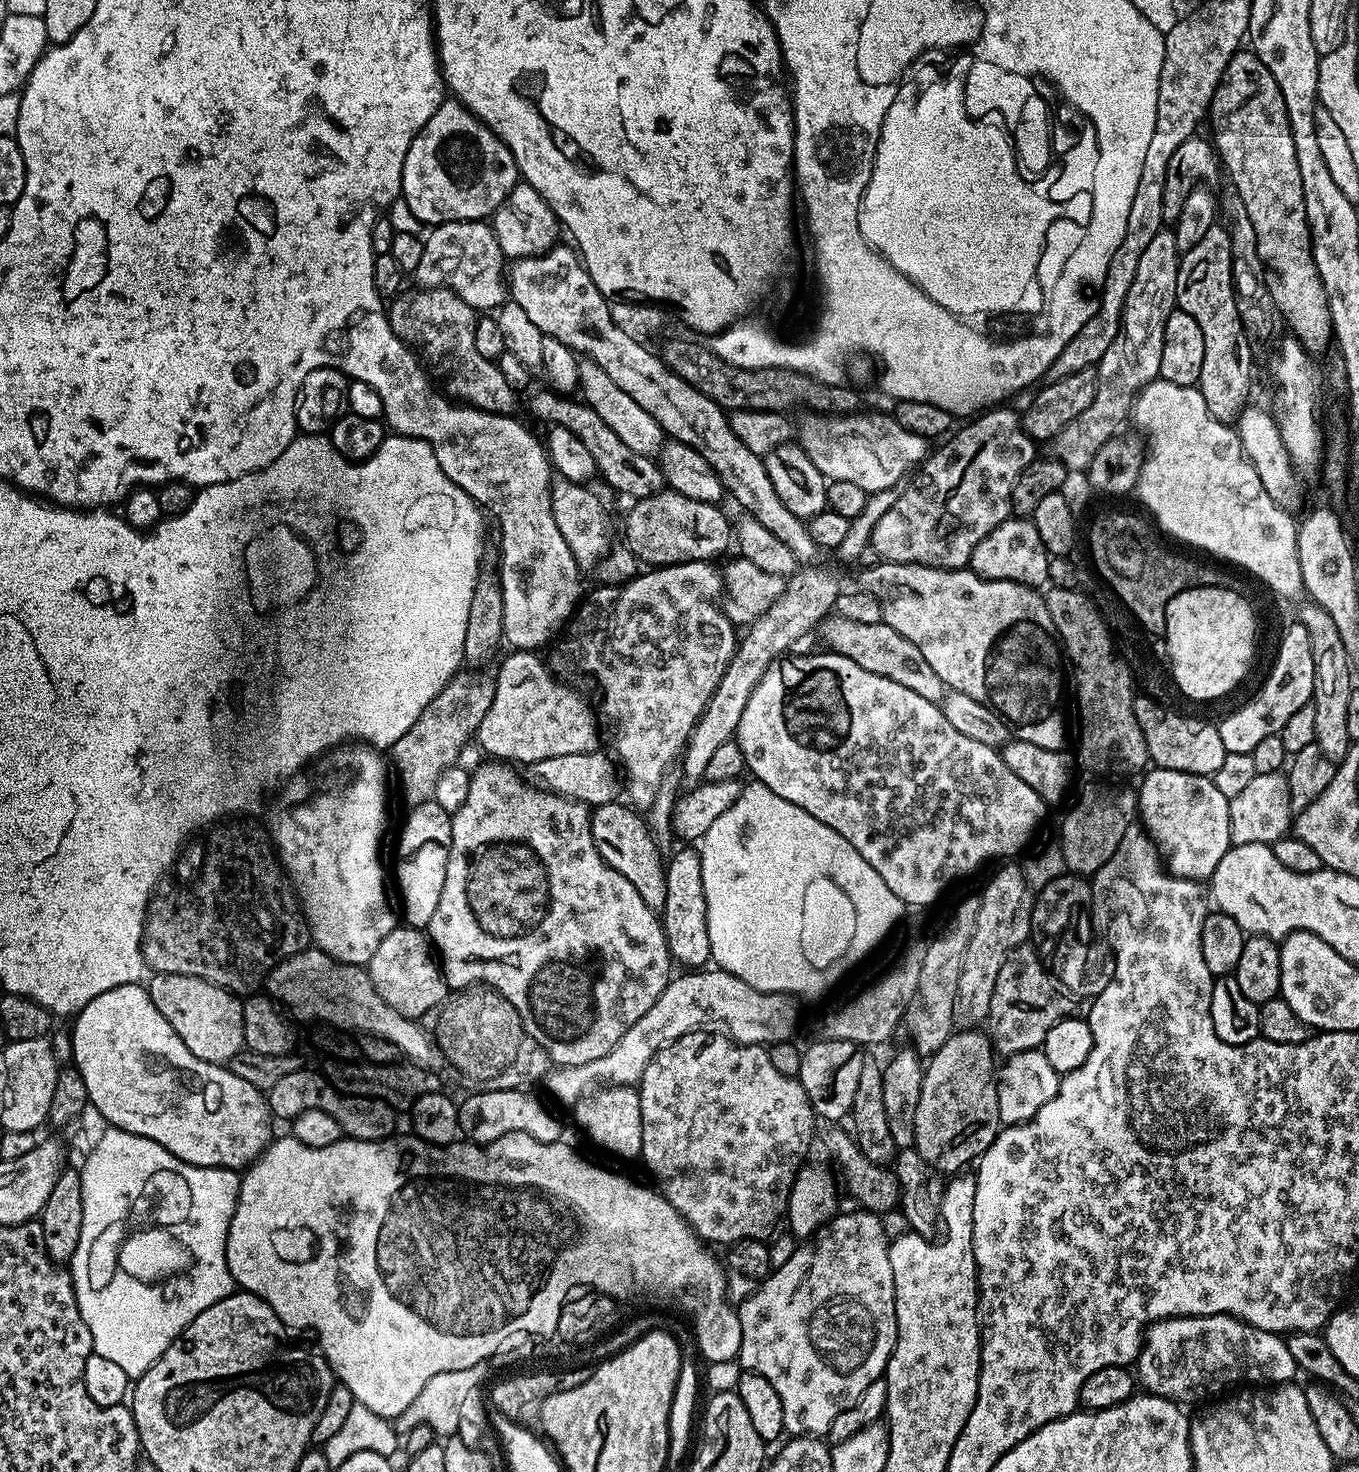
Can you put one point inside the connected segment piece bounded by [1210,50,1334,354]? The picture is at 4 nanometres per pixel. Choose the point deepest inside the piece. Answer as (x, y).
(1253, 141)

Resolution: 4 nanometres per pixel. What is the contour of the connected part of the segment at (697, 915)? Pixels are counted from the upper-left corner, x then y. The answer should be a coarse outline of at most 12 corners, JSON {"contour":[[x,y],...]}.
{"contour":[[699,851],[667,861],[668,952],[700,970],[712,960]]}

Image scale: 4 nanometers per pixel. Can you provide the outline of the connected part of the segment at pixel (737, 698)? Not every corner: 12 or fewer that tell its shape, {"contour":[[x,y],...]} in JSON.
{"contour":[[812,566],[736,645],[682,749],[684,788],[736,735],[754,686],[836,607]]}

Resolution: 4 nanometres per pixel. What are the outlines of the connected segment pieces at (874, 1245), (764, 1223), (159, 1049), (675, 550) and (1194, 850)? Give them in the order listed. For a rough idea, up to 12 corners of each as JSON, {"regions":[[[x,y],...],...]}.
{"regions":[[[841,1211],[739,1301],[741,1369],[827,1437],[896,1348],[883,1219]],[[697,1030],[638,1091],[644,1164],[713,1245],[767,1241],[818,1117]],[[143,983],[75,1013],[105,1125],[203,1168],[273,1139],[265,1093],[194,1058]],[[661,490],[631,505],[627,547],[648,566],[715,561],[723,507]],[[1153,767],[1138,816],[1167,871],[1207,881],[1233,845],[1211,776]]]}

